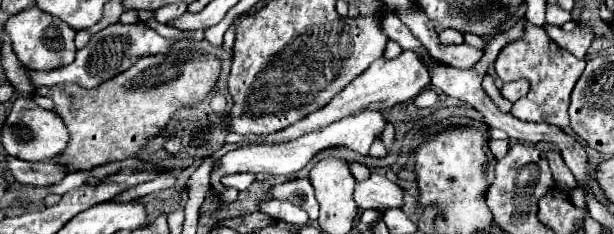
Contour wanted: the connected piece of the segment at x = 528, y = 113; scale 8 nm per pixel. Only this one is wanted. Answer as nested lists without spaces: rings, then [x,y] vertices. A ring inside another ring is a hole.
[[[526,22],[526,34],[522,40],[508,44],[498,60],[496,60],[496,72],[502,82],[512,82],[512,80],[528,80],[530,90],[526,98],[520,98],[512,105],[510,113],[522,122],[548,122],[558,128],[568,128],[570,118],[568,118],[568,104],[570,104],[570,92],[584,72],[586,60],[580,60],[572,56],[568,50],[560,48],[544,28],[538,28],[530,22]]]

